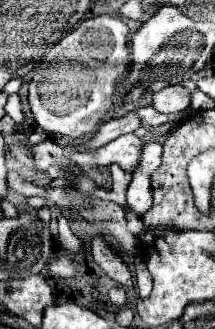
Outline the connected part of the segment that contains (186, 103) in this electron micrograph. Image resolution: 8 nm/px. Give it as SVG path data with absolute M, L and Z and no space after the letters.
M167 86L153 94L151 106L163 114L177 114L191 108L191 90L185 86Z

